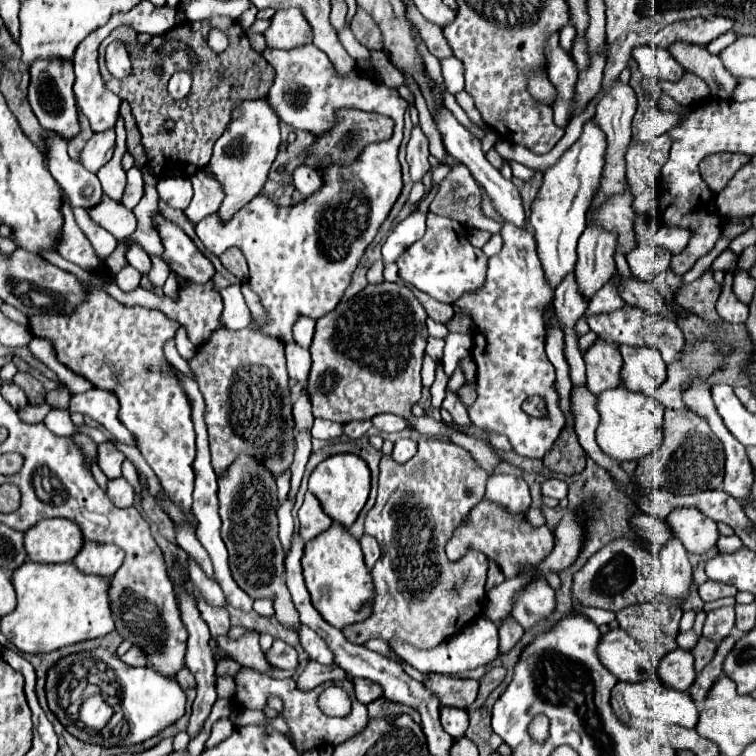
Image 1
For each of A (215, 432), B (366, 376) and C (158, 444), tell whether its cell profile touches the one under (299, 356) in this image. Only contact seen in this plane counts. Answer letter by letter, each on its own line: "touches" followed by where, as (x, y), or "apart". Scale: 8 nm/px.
A: touches (286, 362)
B: touches (310, 366)
C: apart

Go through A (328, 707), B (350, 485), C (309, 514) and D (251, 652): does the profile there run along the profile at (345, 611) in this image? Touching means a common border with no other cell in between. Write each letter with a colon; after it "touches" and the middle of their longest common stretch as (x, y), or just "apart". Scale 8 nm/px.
A: apart
B: touches (341, 524)
C: touches (319, 533)
D: apart

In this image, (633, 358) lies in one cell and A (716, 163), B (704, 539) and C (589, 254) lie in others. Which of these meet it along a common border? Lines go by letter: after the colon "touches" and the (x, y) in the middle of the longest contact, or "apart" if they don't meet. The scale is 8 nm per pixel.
A: apart
B: apart
C: apart

